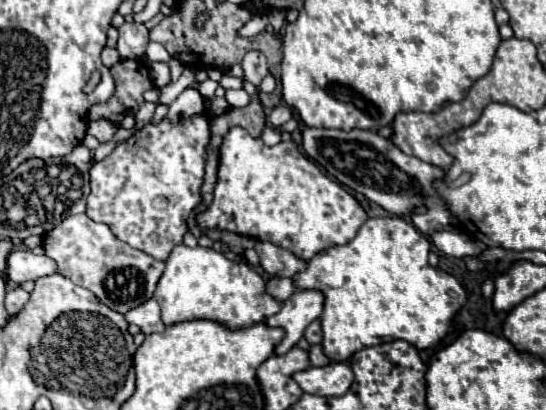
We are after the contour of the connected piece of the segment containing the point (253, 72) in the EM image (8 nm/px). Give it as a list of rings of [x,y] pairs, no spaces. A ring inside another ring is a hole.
[[[250,50],[244,60],[242,60],[242,68],[244,68],[244,78],[248,82],[252,82],[254,86],[260,84],[260,80],[268,74],[268,66],[266,66],[266,56],[258,50]]]

